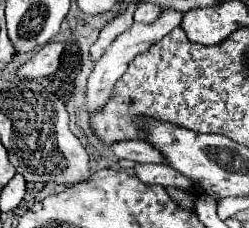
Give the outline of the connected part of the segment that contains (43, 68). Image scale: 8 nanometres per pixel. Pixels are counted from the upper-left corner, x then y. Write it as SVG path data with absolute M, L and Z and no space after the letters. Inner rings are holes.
M49 42L45 44L31 60L27 60L19 70L17 76L19 78L43 78L43 76L51 76L57 66L59 66L59 56L63 52L63 42Z

